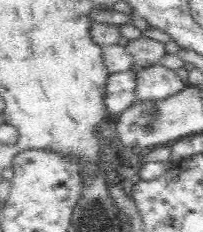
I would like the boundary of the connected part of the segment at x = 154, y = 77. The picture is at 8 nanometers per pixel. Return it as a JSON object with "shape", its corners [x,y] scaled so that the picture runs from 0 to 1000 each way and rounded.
{"shape":[[[778,276],[675,297],[675,418],[690,431],[813,427],[906,375],[862,306]]]}

